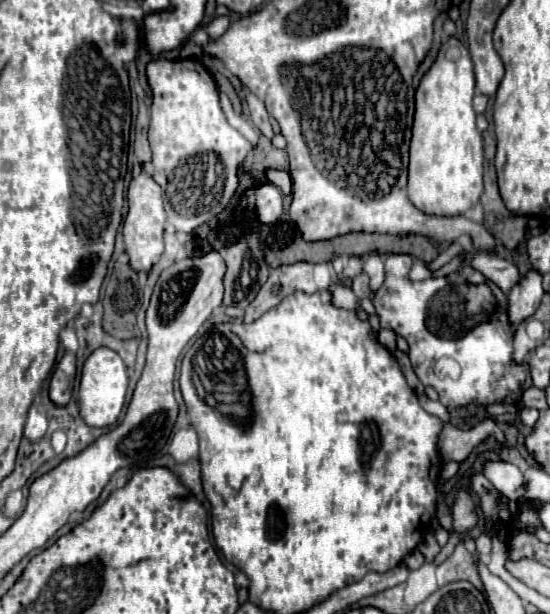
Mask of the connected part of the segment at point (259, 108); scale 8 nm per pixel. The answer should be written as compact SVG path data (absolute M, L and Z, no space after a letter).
M243 86L243 92L245 92L245 100L249 106L249 116L251 116L253 124L261 130L261 134L265 134L267 138L273 138L273 130L269 124L269 114L265 110L265 104L253 92L249 92L247 86Z

